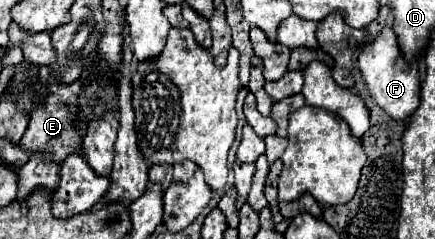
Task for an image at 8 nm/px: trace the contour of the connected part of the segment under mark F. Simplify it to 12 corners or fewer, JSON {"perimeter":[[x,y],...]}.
{"perimeter":[[393,30],[359,54],[371,98],[403,122],[419,106],[419,68]]}

